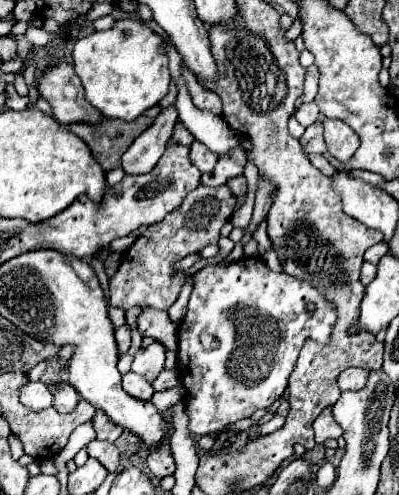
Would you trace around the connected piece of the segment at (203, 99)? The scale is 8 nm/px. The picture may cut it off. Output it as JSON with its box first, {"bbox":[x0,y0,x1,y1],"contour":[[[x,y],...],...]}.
{"bbox":[180,62,222,116],"contour":[[[180,62],[180,72],[182,72],[182,78],[184,78],[184,84],[192,96],[192,102],[196,108],[200,110],[206,110],[206,112],[212,112],[216,116],[222,114],[222,102],[220,98],[214,94],[214,92],[206,92],[196,80],[194,76],[190,76],[190,70]]]}

